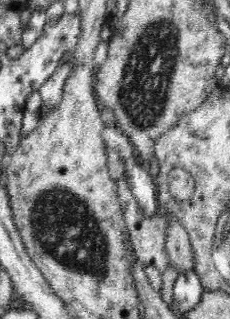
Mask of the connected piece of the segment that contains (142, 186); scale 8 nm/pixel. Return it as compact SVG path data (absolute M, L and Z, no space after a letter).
M138 156L127 159L125 173L128 175L129 185L133 195L138 199L142 212L147 217L154 217L159 208L157 204L157 186L152 180L148 168L143 166Z

